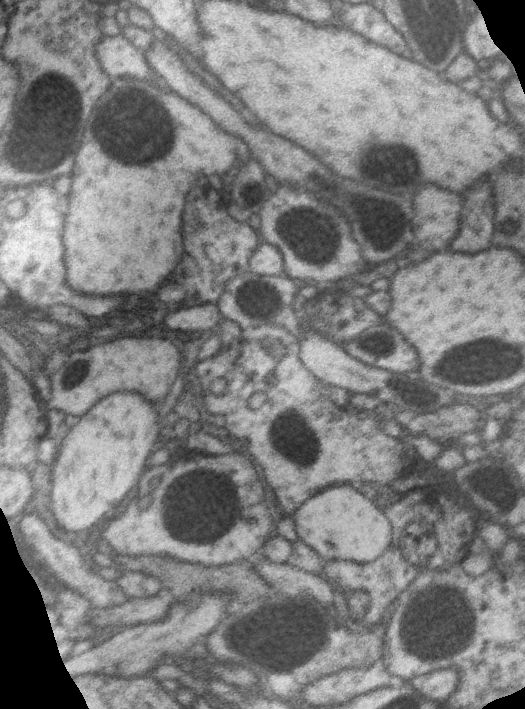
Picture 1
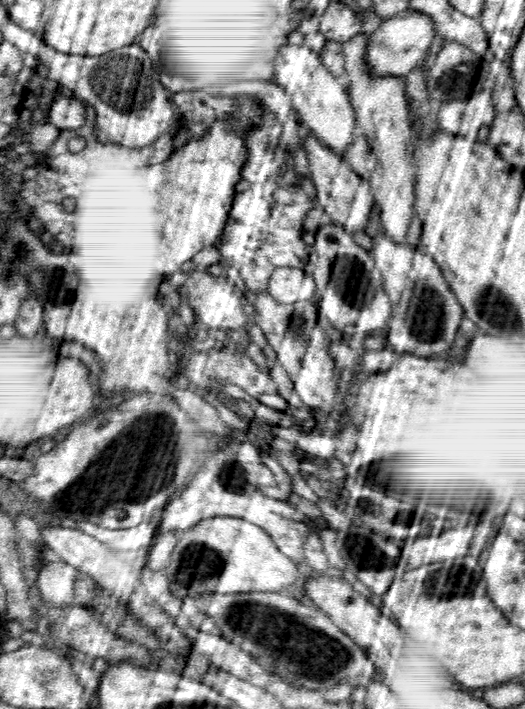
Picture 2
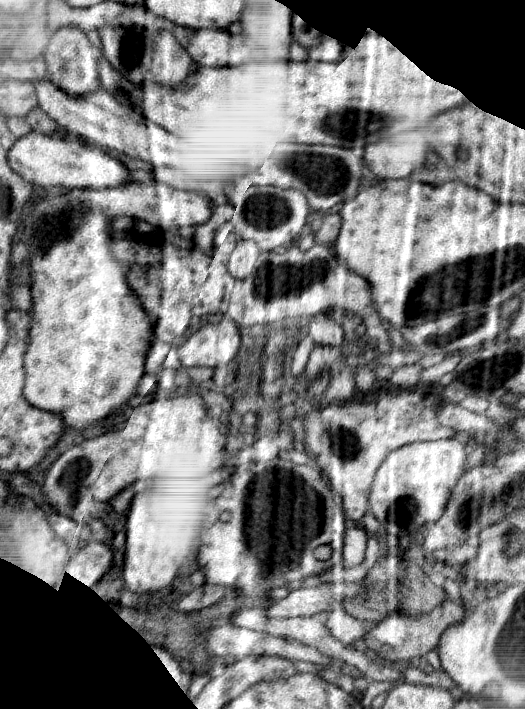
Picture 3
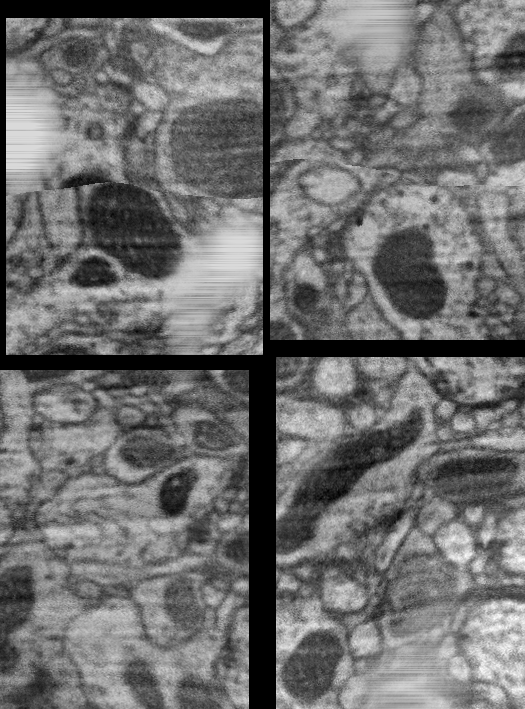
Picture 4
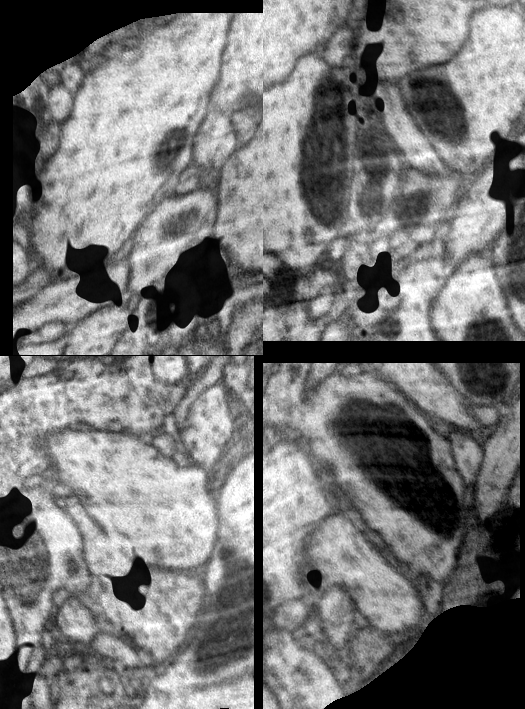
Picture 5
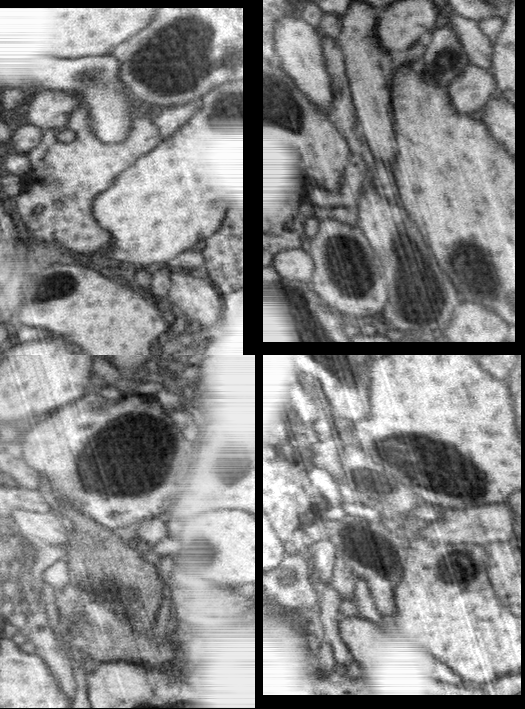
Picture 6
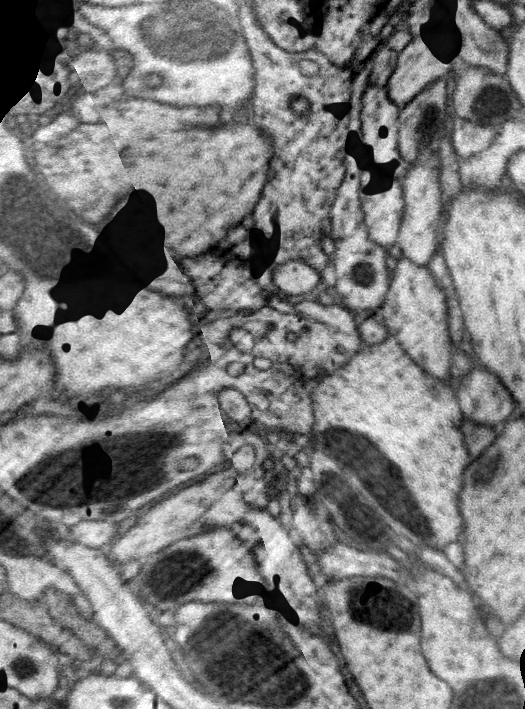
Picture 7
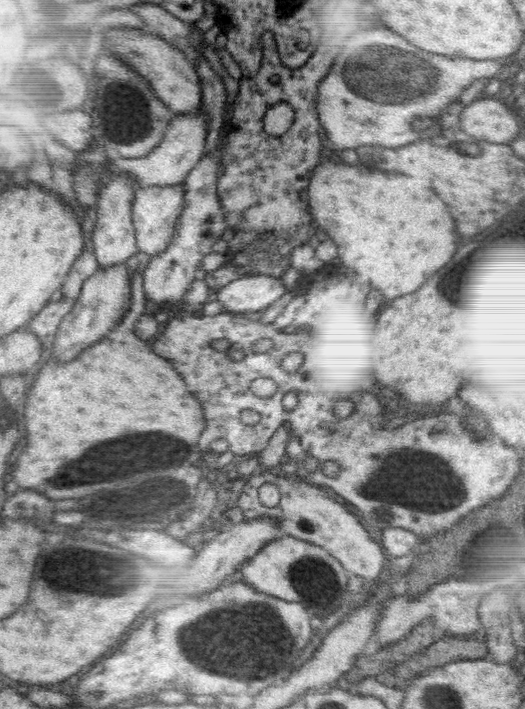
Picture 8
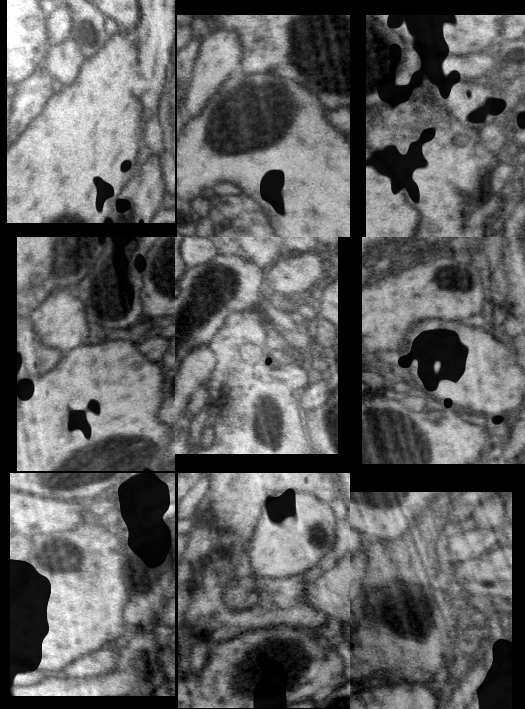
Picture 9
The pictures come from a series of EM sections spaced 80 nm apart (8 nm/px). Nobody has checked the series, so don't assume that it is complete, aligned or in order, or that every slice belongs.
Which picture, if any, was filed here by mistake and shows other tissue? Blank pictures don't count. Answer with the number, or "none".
4

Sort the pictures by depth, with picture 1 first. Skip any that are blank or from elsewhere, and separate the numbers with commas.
1, 9, 6, 3, 2, 5, 7, 8

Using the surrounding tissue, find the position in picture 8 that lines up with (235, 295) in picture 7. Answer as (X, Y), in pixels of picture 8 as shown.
(315, 313)

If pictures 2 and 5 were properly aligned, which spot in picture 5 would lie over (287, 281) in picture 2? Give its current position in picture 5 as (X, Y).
(162, 361)

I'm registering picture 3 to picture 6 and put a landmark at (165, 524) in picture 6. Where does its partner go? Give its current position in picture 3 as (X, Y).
(357, 522)

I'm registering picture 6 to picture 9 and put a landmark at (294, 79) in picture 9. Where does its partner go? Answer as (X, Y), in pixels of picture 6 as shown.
(212, 82)

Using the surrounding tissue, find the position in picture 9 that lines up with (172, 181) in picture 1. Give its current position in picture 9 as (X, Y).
(244, 179)

